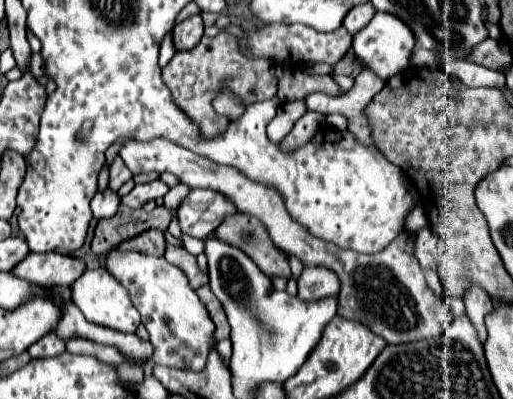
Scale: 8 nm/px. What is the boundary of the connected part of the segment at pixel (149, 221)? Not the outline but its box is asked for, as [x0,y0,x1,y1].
[91,204,177,254]

